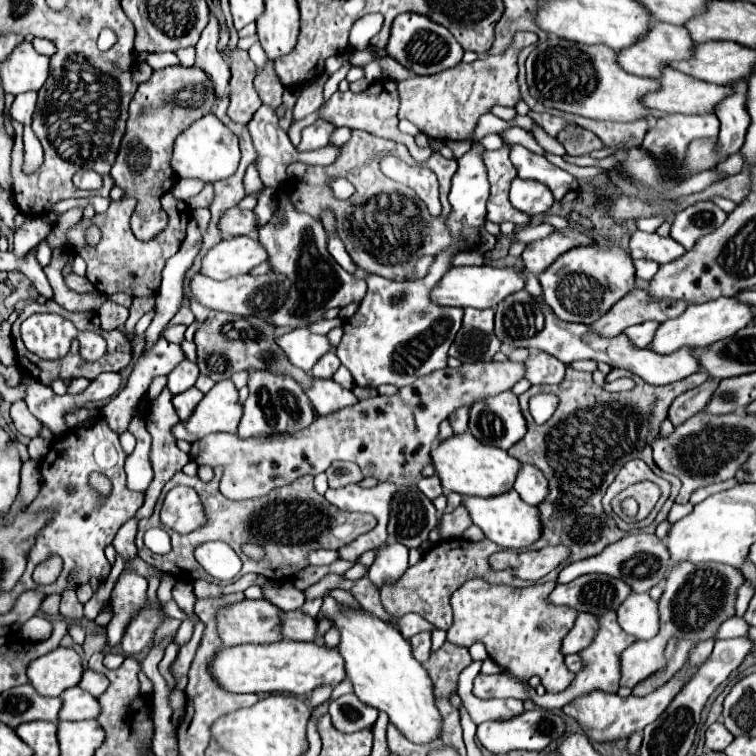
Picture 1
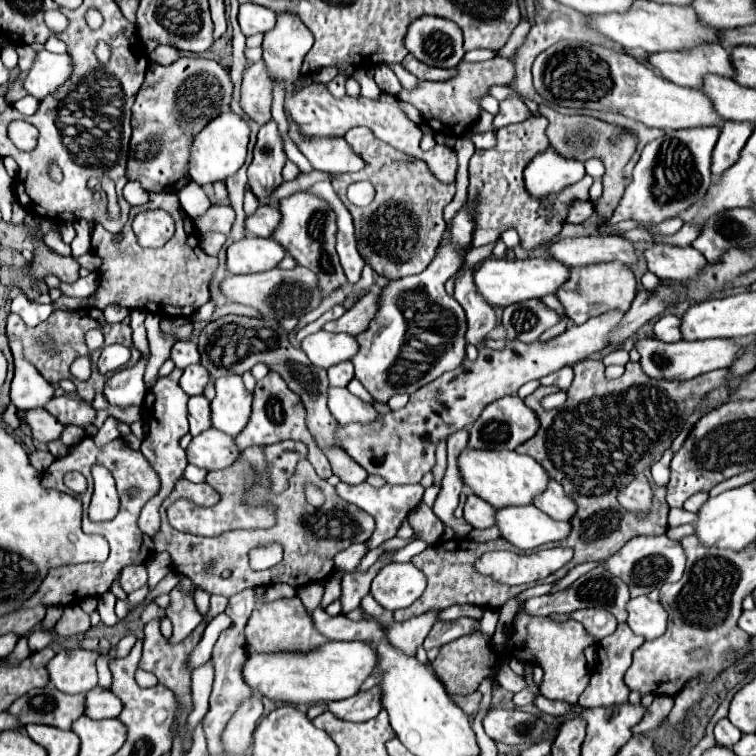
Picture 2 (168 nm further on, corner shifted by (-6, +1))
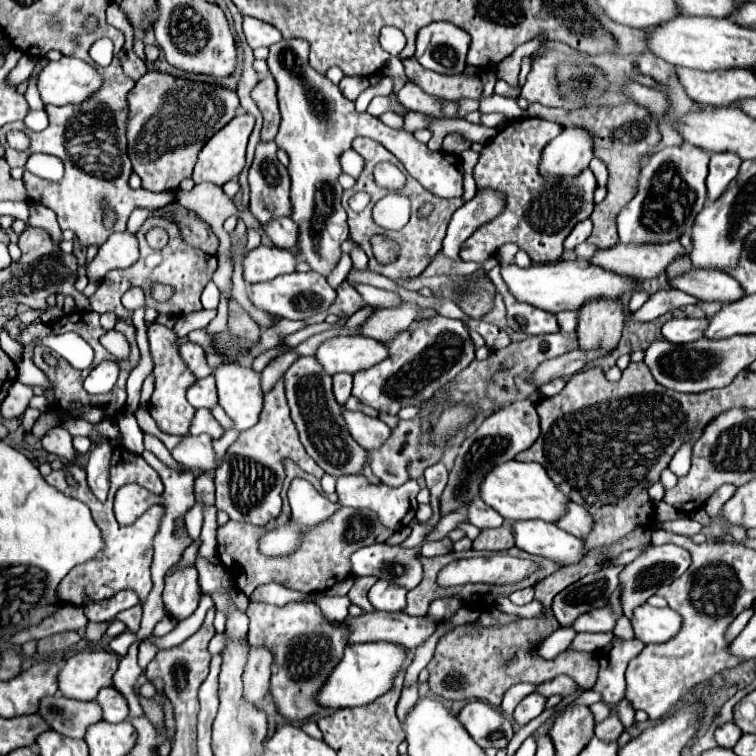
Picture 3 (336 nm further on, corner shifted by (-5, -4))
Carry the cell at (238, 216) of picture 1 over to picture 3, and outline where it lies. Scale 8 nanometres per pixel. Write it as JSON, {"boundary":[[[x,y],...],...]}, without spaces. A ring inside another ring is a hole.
{"boundary":[[[277,217],[269,223],[263,223],[265,235],[273,241],[275,247],[291,249],[297,243],[297,227],[289,217]]]}

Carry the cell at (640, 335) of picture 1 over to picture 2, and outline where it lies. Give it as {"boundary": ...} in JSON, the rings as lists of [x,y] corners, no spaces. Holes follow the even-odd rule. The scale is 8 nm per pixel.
{"boundary":[[[662,316],[654,324],[654,334],[662,342],[678,342],[680,340],[680,318],[678,316]]]}

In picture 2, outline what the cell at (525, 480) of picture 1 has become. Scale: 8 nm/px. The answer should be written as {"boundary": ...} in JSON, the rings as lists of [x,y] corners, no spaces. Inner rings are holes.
{"boundary":[[[550,480],[546,492],[542,492],[536,498],[534,506],[562,522],[570,522],[570,518],[574,518],[574,514],[576,514],[576,502],[572,502],[572,498],[568,498],[564,494],[562,486],[556,480]]]}

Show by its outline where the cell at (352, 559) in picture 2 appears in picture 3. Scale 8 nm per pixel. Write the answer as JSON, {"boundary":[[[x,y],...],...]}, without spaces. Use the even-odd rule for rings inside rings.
{"boundary":[[[375,543],[363,549],[357,549],[351,555],[351,575],[363,577],[373,575],[377,579],[395,579],[403,587],[413,589],[419,585],[423,569],[419,567],[415,549],[389,547],[385,543]]]}

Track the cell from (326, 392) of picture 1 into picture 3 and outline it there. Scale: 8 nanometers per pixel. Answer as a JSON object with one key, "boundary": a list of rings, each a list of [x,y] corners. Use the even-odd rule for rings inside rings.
{"boundary":[[[343,407],[343,419],[345,419],[349,435],[363,449],[383,445],[383,441],[391,433],[391,429],[383,421],[379,421],[377,417],[369,417],[369,415],[361,413],[361,411],[349,411],[347,407]]]}

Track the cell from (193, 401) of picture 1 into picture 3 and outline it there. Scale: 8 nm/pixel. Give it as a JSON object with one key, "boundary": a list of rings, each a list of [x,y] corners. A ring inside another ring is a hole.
{"boundary":[[[197,409],[197,411],[195,411],[195,417],[193,417],[193,421],[191,421],[189,433],[191,433],[191,435],[207,433],[207,435],[211,435],[213,439],[219,439],[219,435],[223,435],[223,427],[217,423],[217,419],[211,415],[209,409]]]}

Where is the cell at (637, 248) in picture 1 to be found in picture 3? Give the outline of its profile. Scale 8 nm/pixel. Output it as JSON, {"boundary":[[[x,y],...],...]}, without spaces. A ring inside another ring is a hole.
{"boundary":[[[691,267],[691,271],[669,279],[669,285],[697,297],[699,301],[731,303],[745,295],[739,283],[735,283],[735,279],[729,279],[729,275],[719,269]]]}

